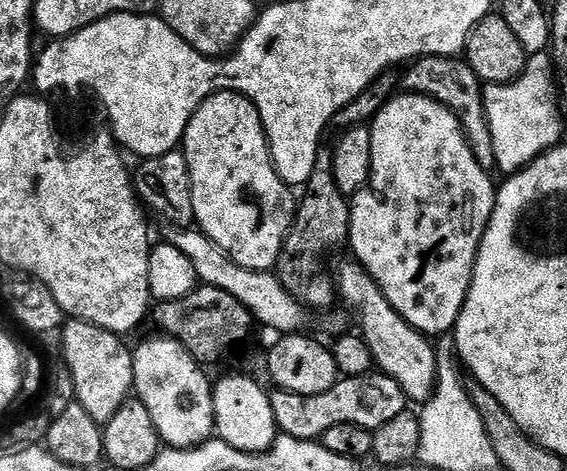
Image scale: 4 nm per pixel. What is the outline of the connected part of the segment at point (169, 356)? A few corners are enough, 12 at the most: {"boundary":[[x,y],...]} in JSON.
{"boundary":[[172,337],[133,355],[136,400],[171,449],[214,436],[213,387]]}

